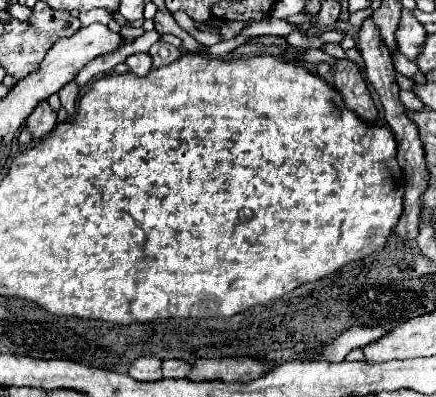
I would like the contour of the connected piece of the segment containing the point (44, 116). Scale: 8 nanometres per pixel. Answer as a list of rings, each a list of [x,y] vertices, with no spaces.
[[[42,101],[26,119],[26,129],[34,141],[48,137],[48,133],[52,133],[54,127],[56,127],[56,113],[50,109],[48,101]]]

